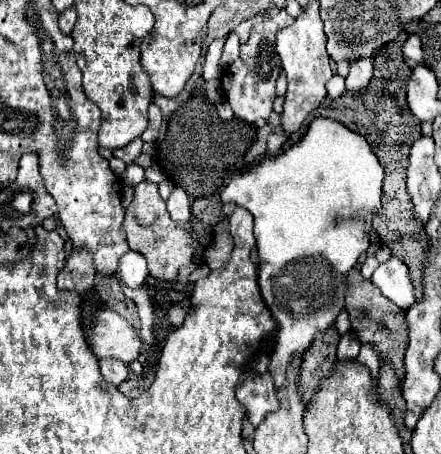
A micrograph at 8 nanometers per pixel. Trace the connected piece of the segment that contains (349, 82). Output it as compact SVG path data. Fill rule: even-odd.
M368 56L356 58L350 64L350 72L346 76L346 88L350 92L360 92L362 88L366 88L370 78L372 78L372 58Z

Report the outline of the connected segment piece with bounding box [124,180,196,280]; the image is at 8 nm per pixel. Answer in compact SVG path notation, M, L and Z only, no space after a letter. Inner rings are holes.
M148 180L140 182L134 188L134 200L126 208L124 232L126 232L130 250L140 252L148 260L150 276L154 276L158 280L176 280L178 270L182 266L188 266L196 252L196 242L194 242L192 234L170 218L170 214L166 210L166 202L158 194L158 184L152 184Z

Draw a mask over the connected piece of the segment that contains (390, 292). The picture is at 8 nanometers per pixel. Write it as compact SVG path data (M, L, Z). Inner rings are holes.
M392 256L384 264L380 264L370 280L382 290L382 294L388 300L392 300L402 310L410 308L416 302L414 288L412 288L410 276L408 276L408 266L402 260L398 260L396 256Z

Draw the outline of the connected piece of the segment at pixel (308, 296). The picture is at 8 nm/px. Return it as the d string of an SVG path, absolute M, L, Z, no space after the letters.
M314 118L306 134L278 156L268 156L244 174L236 174L222 190L222 202L246 208L254 216L254 238L260 256L260 290L266 306L278 322L276 348L270 360L274 386L284 384L290 358L304 354L316 332L334 324L344 308L344 278L356 266L362 252L368 250L368 232L374 208L380 206L384 170L370 150L364 136L330 118Z

